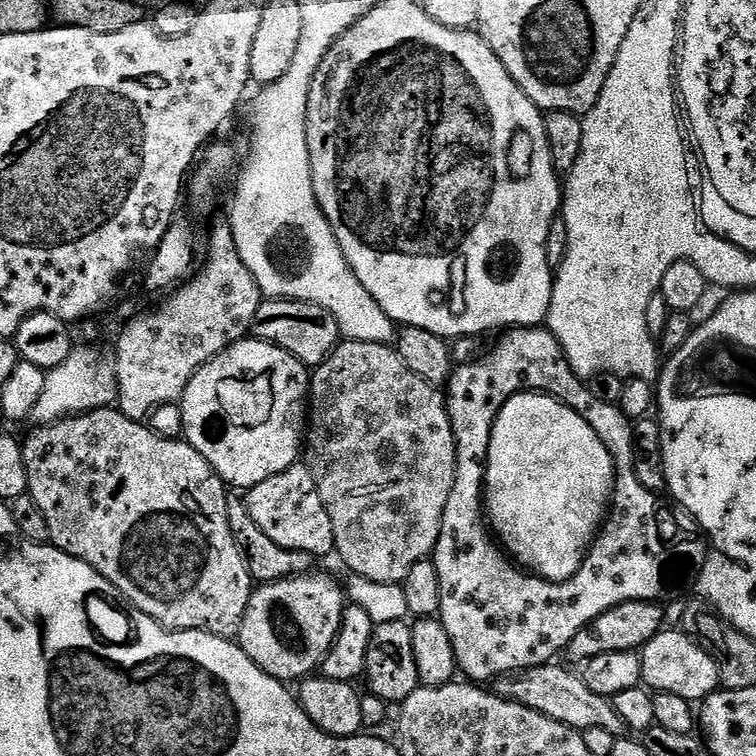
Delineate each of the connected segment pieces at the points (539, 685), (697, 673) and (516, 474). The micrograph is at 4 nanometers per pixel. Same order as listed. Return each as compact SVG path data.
M553 662L537 668L524 668L521 672L509 672L506 676L497 676L494 691L497 696L505 696L507 700L513 700L522 706L530 706L544 716L554 718L571 728L605 728L617 738L623 737L626 729L622 718L618 718L618 710L614 710L611 699L602 694L594 694L594 690L586 686L583 675L576 673L575 676L558 665L559 663Z
M662 630L640 652L642 662L642 681L653 693L665 692L678 694L678 698L686 698L689 702L703 702L713 696L721 687L718 666L702 646L694 643L682 630Z
M519 392L518 395L511 396L504 403L498 418L494 422L494 430L490 438L488 473L484 479L484 506L486 509L486 520L494 533L495 539L499 541L503 551L517 565L523 566L529 573L542 576L546 580L557 582L568 580L580 569L585 556L588 554L588 549L592 547L592 541L596 539L606 519L606 513L609 511L614 488L615 468L613 459L610 458L609 451L606 450L602 438L598 438L598 434L594 434L594 430L590 430L590 426L586 426L586 422L582 422L582 418L578 418L578 414L574 414L574 410L566 407L564 401L538 392Z

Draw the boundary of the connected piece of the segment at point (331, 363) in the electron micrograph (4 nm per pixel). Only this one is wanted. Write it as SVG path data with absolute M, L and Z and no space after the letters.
M341 339L335 350L314 369L310 376L310 407L306 417L306 463L314 474L318 494L322 494L322 502L334 526L335 555L338 554L344 559L344 564L352 576L370 578L370 582L403 585L411 567L429 559L436 551L438 534L442 530L442 514L446 514L446 502L450 499L450 490L454 490L456 439L450 426L445 393L437 385L426 382L421 376L414 374L414 370L410 370L410 366L402 362L395 347Z

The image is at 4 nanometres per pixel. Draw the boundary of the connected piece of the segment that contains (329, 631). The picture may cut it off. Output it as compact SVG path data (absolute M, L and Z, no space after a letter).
M305 574L273 584L260 584L240 623L240 648L275 680L299 682L315 673L330 654L342 626L346 592L332 576Z

